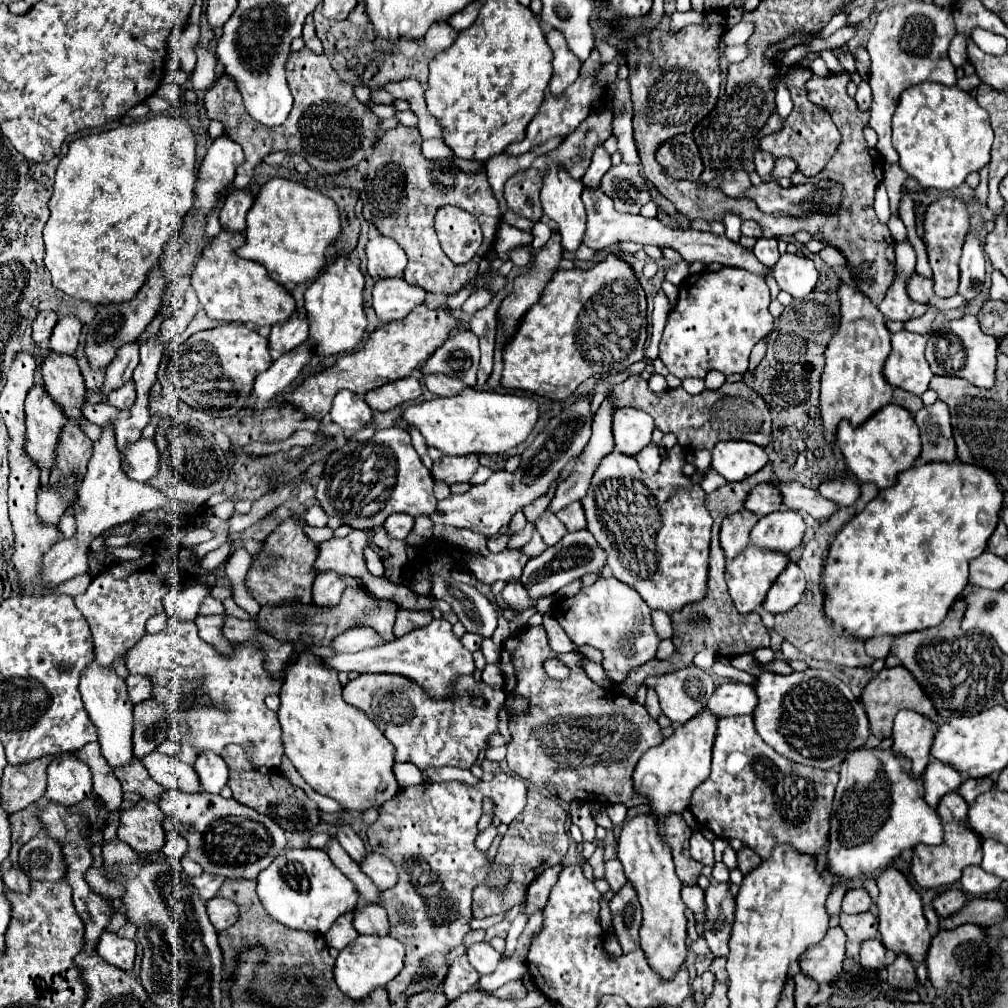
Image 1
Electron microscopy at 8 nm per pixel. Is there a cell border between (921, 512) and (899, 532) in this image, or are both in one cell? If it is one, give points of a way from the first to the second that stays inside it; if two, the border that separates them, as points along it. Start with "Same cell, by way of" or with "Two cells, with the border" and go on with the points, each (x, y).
Same cell, by way of (909, 522)

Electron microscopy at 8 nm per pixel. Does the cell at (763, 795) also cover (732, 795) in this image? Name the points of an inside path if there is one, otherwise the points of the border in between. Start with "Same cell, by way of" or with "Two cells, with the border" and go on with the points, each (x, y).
Same cell, by way of (747, 799)

